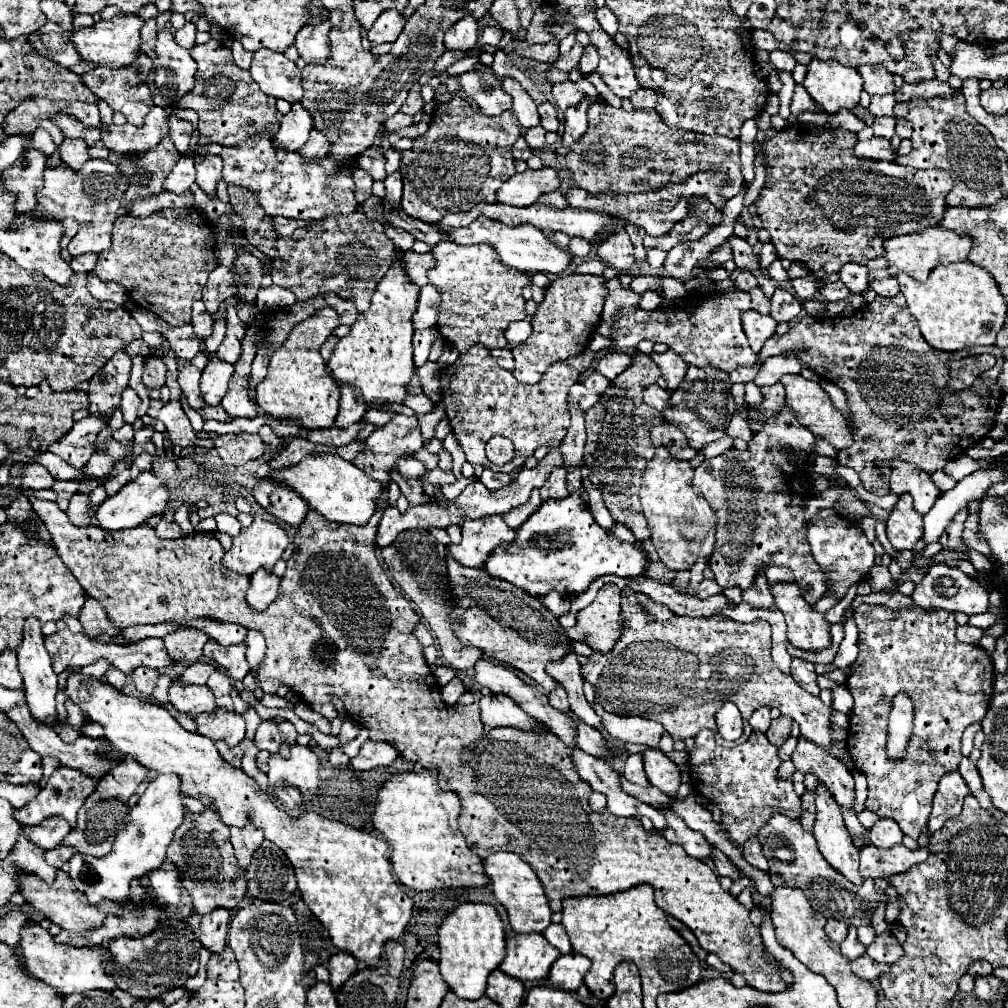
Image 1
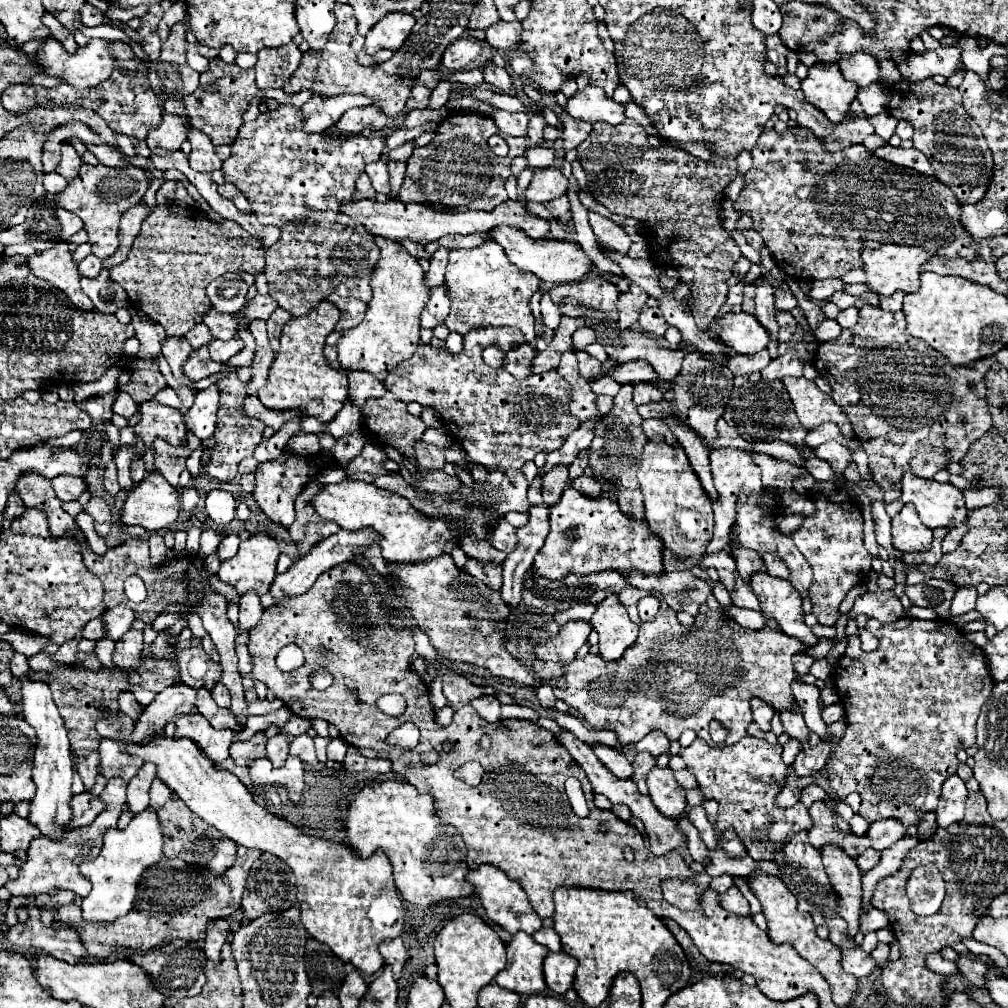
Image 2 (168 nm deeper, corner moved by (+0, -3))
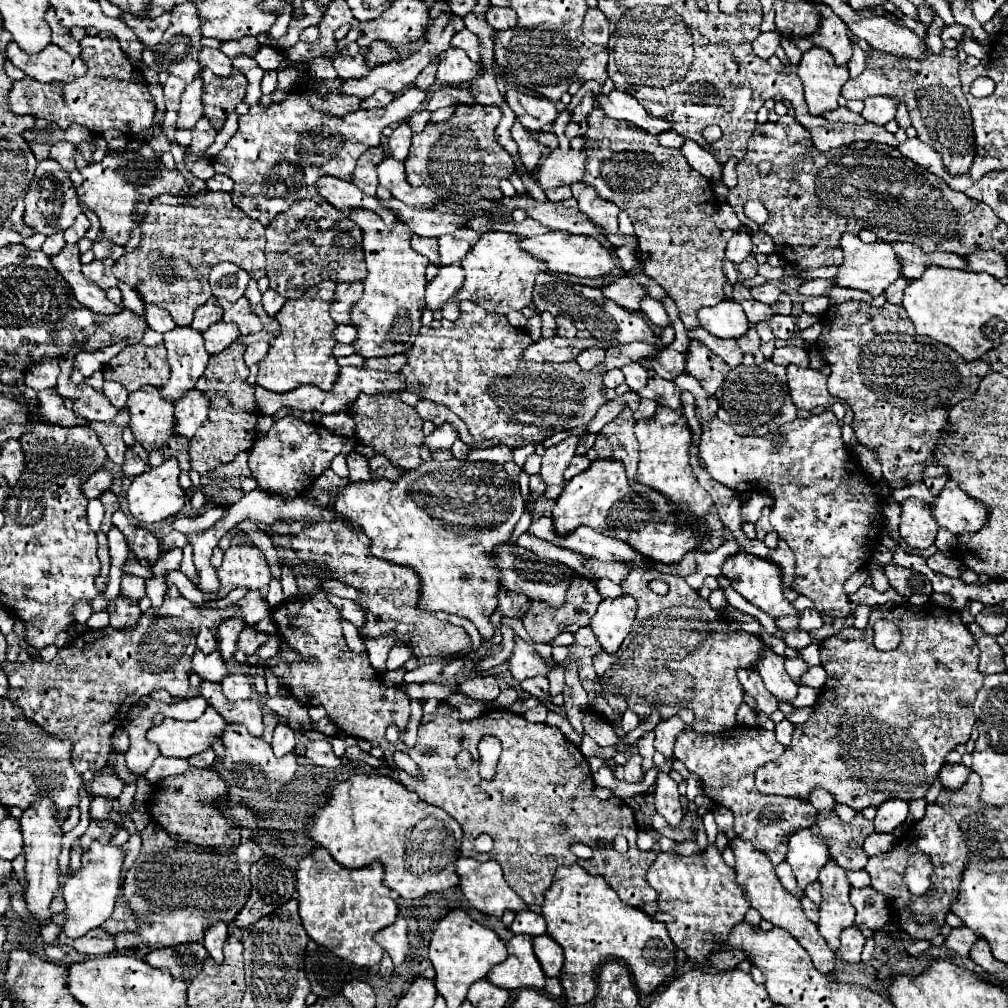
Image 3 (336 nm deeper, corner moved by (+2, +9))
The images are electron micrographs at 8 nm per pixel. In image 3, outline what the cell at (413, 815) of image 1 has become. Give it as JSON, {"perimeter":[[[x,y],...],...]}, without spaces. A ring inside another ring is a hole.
{"perimeter":[[[355,774],[349,780],[337,784],[331,792],[329,804],[317,810],[313,826],[309,826],[307,834],[315,840],[315,846],[323,846],[331,852],[331,856],[343,864],[345,868],[361,868],[371,862],[385,864],[385,884],[395,890],[401,898],[419,898],[427,892],[441,892],[459,884],[459,874],[455,872],[455,862],[459,858],[459,848],[463,840],[461,826],[451,820],[451,816],[419,800],[419,794],[395,782],[389,776],[365,776]]]}

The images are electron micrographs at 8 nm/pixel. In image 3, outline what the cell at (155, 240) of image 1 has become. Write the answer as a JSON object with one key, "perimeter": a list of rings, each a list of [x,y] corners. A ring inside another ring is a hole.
{"perimeter":[[[207,192],[201,196],[201,204],[185,204],[185,196],[173,196],[173,194],[161,194],[149,202],[147,214],[145,214],[145,232],[141,234],[139,246],[131,254],[123,254],[115,264],[113,264],[113,274],[135,288],[139,296],[147,304],[157,304],[163,306],[171,318],[175,320],[177,326],[189,326],[193,320],[193,314],[199,306],[203,306],[211,298],[209,290],[209,270],[223,262],[229,260],[237,264],[239,268],[247,270],[253,280],[259,280],[265,276],[265,226],[259,224],[259,220],[251,220],[245,212],[239,212],[235,204],[231,202],[231,194],[227,192]]]}

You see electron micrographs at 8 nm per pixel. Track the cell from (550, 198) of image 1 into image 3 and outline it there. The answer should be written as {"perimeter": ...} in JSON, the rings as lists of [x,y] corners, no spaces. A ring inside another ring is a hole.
{"perimeter":[[[569,186],[551,188],[551,190],[547,190],[545,194],[547,194],[547,198],[549,198],[551,202],[561,202],[561,200],[565,200],[565,198],[571,198],[571,188],[569,188]]]}

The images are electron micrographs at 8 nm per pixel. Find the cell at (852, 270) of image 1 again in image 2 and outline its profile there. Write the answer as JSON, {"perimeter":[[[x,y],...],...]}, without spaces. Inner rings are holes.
{"perimeter":[[[839,278],[833,280],[817,280],[817,282],[809,282],[809,298],[811,300],[829,300],[833,296],[833,292],[843,290],[843,282]]]}

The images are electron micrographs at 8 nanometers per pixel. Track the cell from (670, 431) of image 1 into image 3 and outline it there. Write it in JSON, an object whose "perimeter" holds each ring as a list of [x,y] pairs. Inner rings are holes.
{"perimeter":[[[641,400],[639,408],[635,410],[635,420],[643,420],[643,418],[653,418],[655,416],[655,410],[657,410],[657,404],[653,400]]]}

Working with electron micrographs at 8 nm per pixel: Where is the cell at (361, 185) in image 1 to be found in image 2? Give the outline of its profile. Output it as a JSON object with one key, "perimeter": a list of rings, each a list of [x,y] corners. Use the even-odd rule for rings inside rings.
{"perimeter":[[[363,172],[359,178],[357,178],[357,184],[355,184],[355,198],[373,198],[375,200],[375,190],[373,190],[373,186],[371,186],[371,182],[369,182],[369,176]]]}

